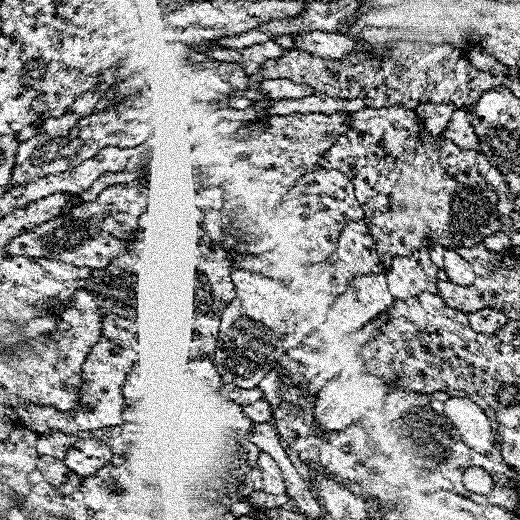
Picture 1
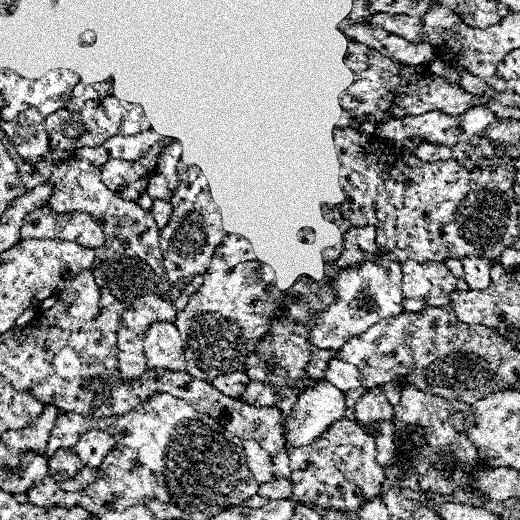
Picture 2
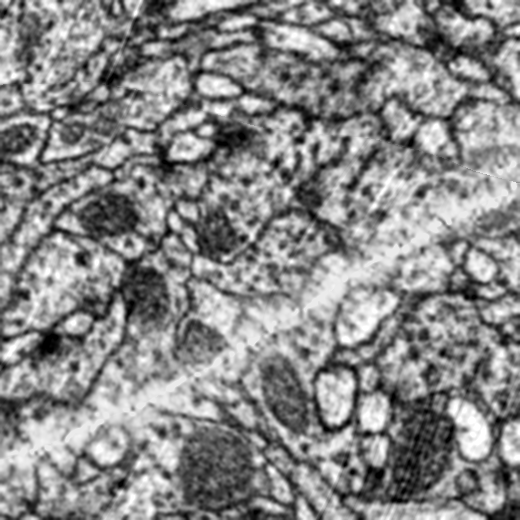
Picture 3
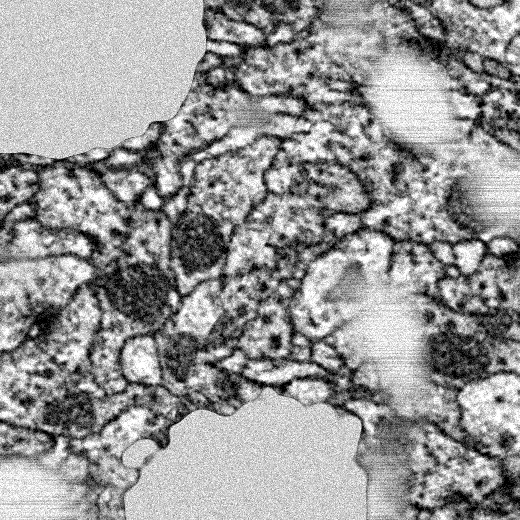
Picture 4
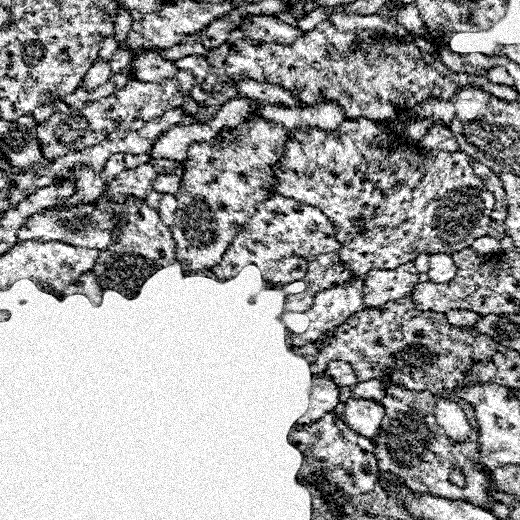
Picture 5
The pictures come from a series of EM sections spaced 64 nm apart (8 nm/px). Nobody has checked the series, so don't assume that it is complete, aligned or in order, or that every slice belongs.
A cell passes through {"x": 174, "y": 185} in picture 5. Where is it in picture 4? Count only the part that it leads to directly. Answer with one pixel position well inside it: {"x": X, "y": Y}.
{"x": 193, "y": 114}

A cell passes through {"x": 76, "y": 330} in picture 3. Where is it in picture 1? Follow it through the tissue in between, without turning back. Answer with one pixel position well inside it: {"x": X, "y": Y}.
{"x": 42, "y": 326}

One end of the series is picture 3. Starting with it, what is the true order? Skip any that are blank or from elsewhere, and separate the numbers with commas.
3, 1, 5, 2, 4

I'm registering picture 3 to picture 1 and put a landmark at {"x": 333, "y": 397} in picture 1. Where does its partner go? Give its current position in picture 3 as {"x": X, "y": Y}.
{"x": 324, "y": 398}

